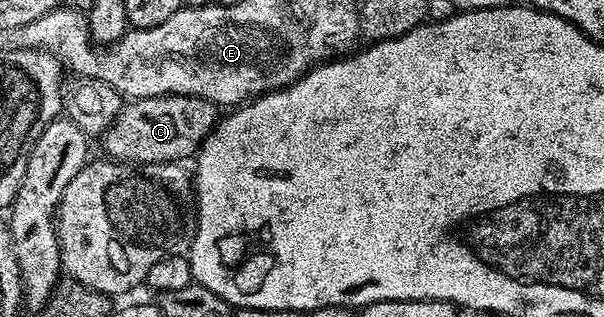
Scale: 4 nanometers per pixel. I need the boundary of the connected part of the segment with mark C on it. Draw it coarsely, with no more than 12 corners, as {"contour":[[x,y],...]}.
{"contour":[[200,96],[124,103],[101,133],[108,157],[194,157],[220,109]]}

